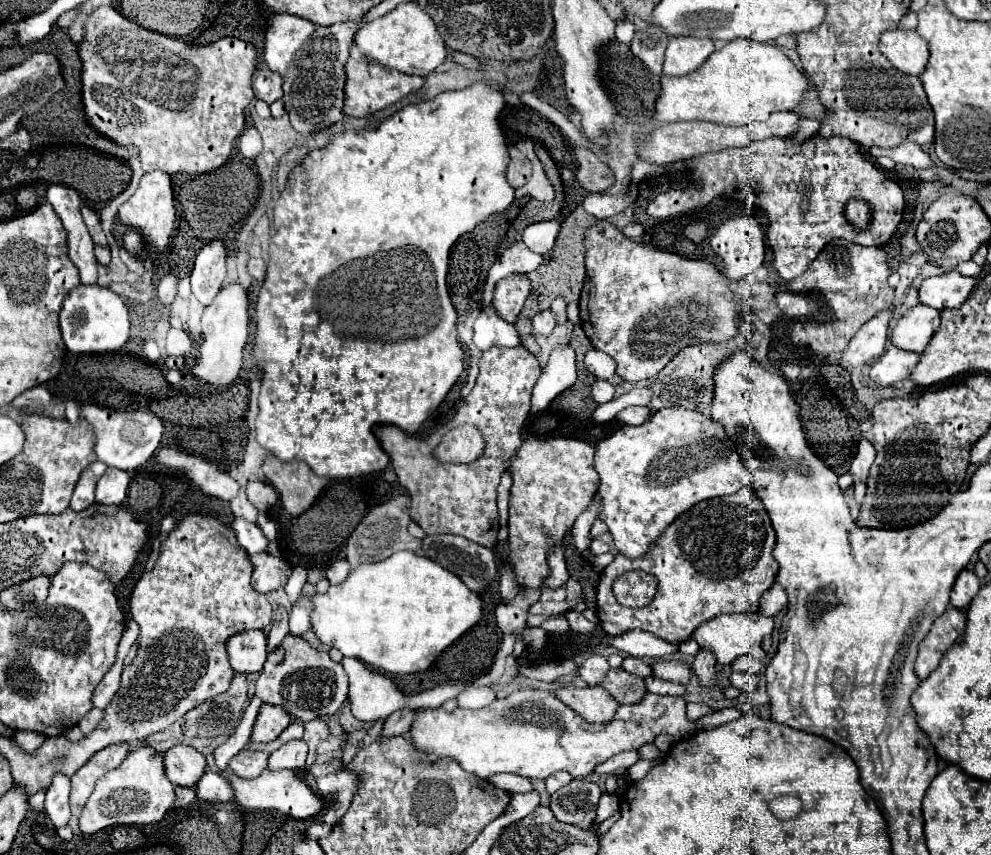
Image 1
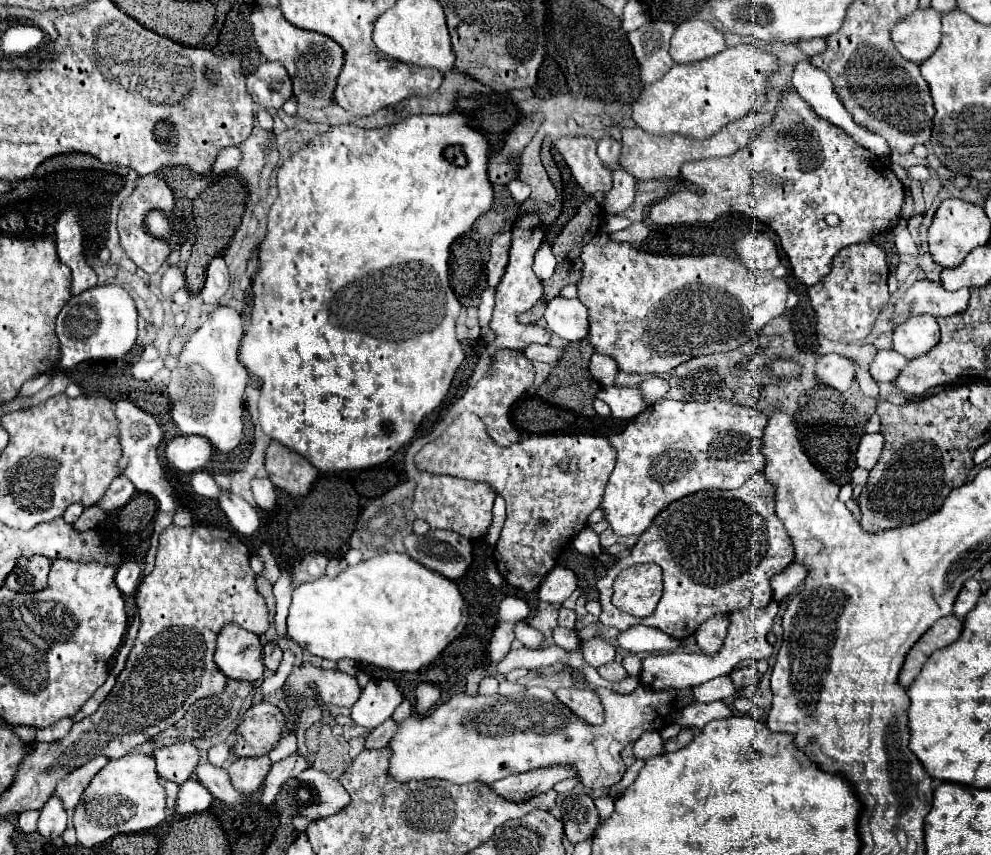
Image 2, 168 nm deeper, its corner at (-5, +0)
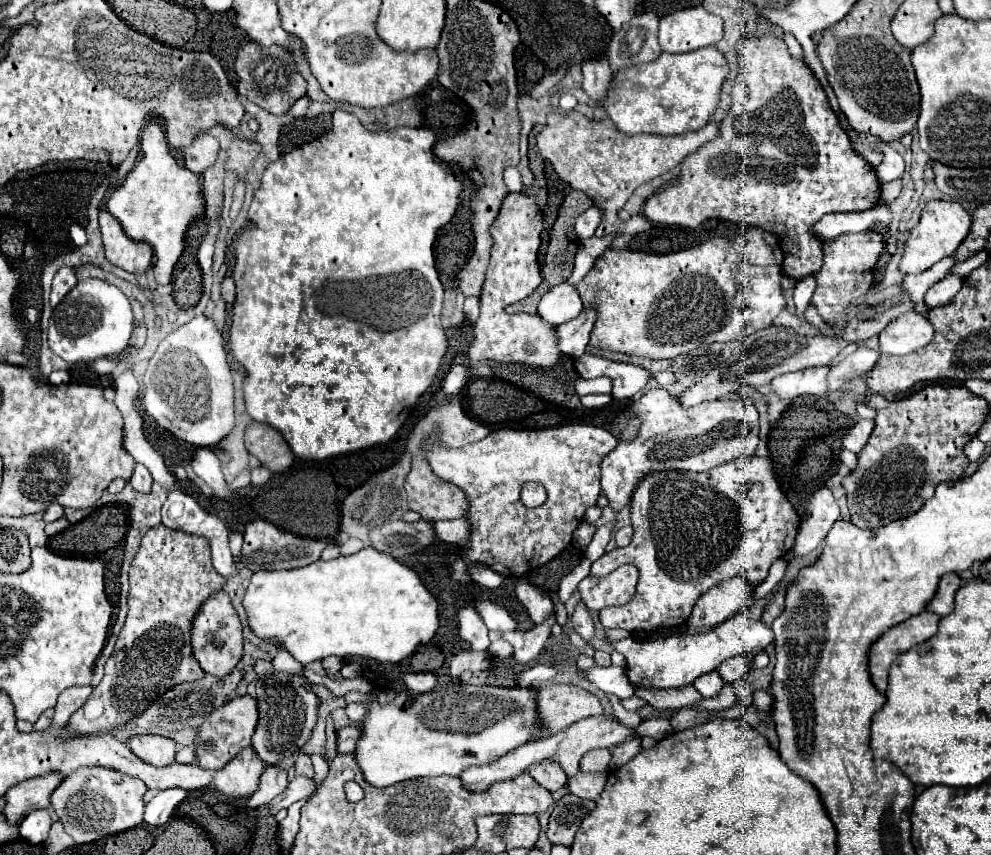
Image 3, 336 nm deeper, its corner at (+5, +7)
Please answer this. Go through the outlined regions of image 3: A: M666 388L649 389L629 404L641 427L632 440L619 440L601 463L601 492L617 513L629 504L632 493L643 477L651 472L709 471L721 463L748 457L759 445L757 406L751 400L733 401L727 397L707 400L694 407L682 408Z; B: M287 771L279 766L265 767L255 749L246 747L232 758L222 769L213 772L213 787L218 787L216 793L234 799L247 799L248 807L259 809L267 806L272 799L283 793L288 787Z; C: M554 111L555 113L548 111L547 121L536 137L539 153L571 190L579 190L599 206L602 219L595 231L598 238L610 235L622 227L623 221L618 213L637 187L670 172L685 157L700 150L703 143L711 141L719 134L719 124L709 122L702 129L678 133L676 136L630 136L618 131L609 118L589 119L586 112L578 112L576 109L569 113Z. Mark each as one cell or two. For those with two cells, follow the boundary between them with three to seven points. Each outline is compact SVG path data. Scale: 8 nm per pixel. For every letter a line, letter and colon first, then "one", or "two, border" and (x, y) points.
A: one
B: two, border (265, 767), (259, 777), (255, 791), (248, 799)
C: one

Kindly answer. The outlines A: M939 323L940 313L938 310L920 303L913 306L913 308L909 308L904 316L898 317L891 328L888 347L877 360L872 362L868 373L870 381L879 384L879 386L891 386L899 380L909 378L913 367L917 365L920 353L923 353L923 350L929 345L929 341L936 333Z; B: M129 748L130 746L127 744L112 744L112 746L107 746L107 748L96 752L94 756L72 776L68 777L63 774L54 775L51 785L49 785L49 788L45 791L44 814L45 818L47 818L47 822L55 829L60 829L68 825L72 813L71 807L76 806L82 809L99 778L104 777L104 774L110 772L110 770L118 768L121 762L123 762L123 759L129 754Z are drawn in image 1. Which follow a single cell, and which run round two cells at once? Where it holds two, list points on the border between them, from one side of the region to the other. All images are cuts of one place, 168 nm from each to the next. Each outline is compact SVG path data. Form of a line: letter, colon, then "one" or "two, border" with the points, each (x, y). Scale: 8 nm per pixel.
A: two, border (889, 344), (891, 343), (897, 348), (905, 349), (909, 352), (919, 353)
B: two, border (70, 777), (68, 794), (70, 807)

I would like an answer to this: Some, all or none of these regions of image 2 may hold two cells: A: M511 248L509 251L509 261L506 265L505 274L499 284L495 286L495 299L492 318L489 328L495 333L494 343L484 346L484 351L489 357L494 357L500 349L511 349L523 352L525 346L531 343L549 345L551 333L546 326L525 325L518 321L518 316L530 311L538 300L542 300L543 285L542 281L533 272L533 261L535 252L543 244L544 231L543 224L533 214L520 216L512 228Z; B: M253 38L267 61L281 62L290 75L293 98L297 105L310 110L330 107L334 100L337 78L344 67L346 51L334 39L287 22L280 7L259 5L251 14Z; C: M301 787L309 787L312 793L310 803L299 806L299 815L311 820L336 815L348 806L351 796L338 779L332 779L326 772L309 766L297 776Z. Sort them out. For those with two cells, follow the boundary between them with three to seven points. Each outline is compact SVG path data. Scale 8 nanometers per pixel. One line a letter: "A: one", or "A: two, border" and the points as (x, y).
A: one
B: one
C: one

